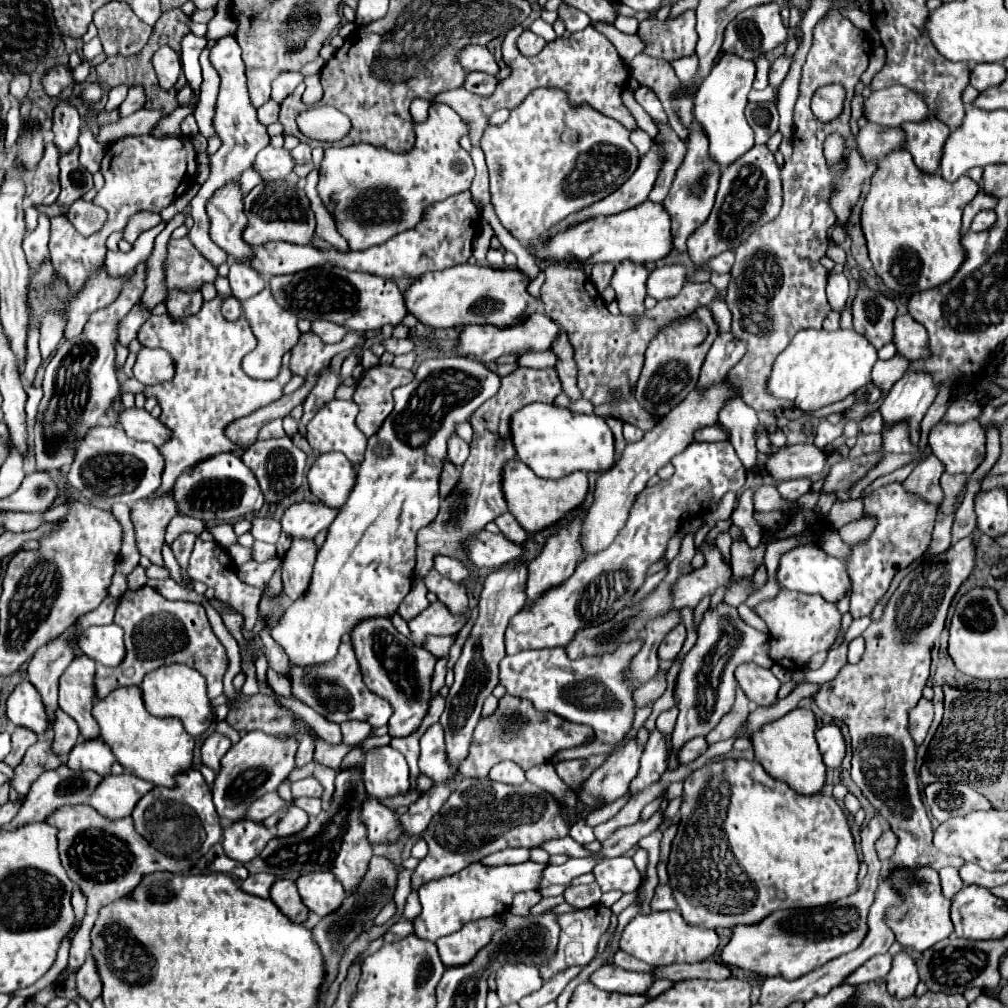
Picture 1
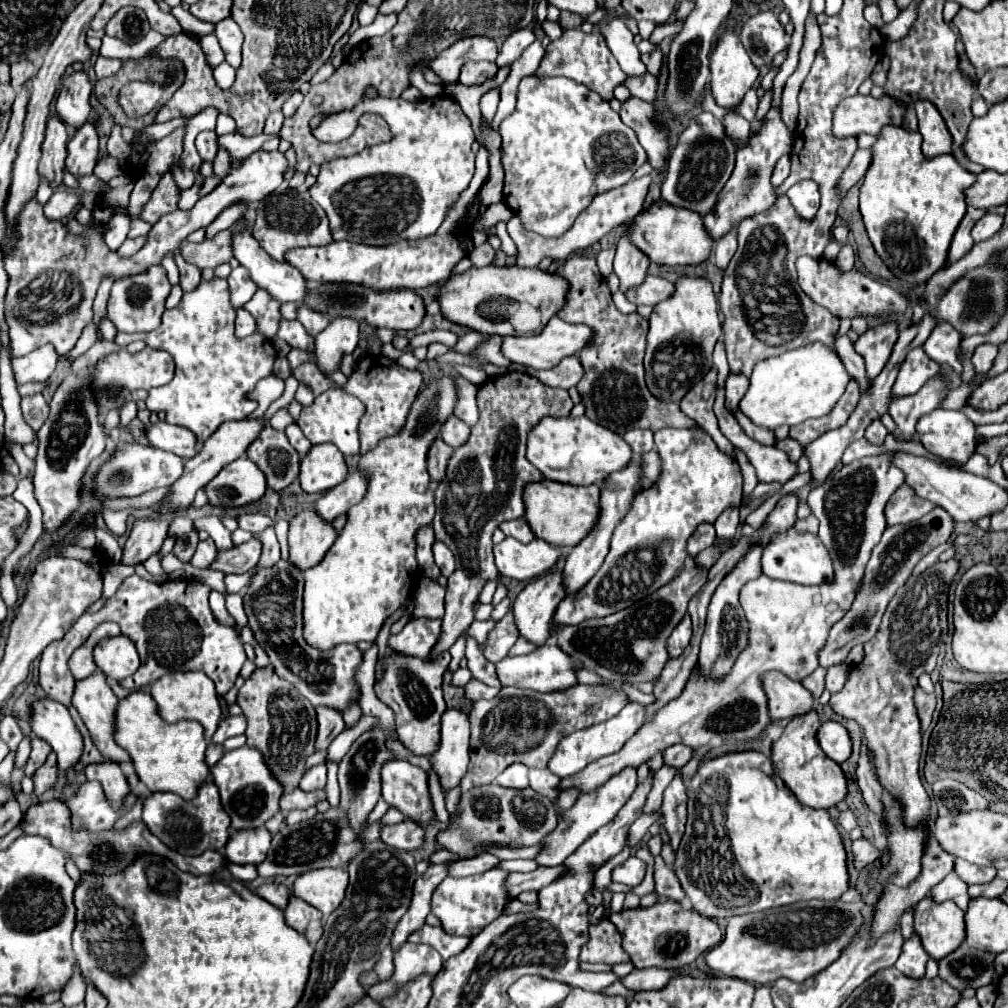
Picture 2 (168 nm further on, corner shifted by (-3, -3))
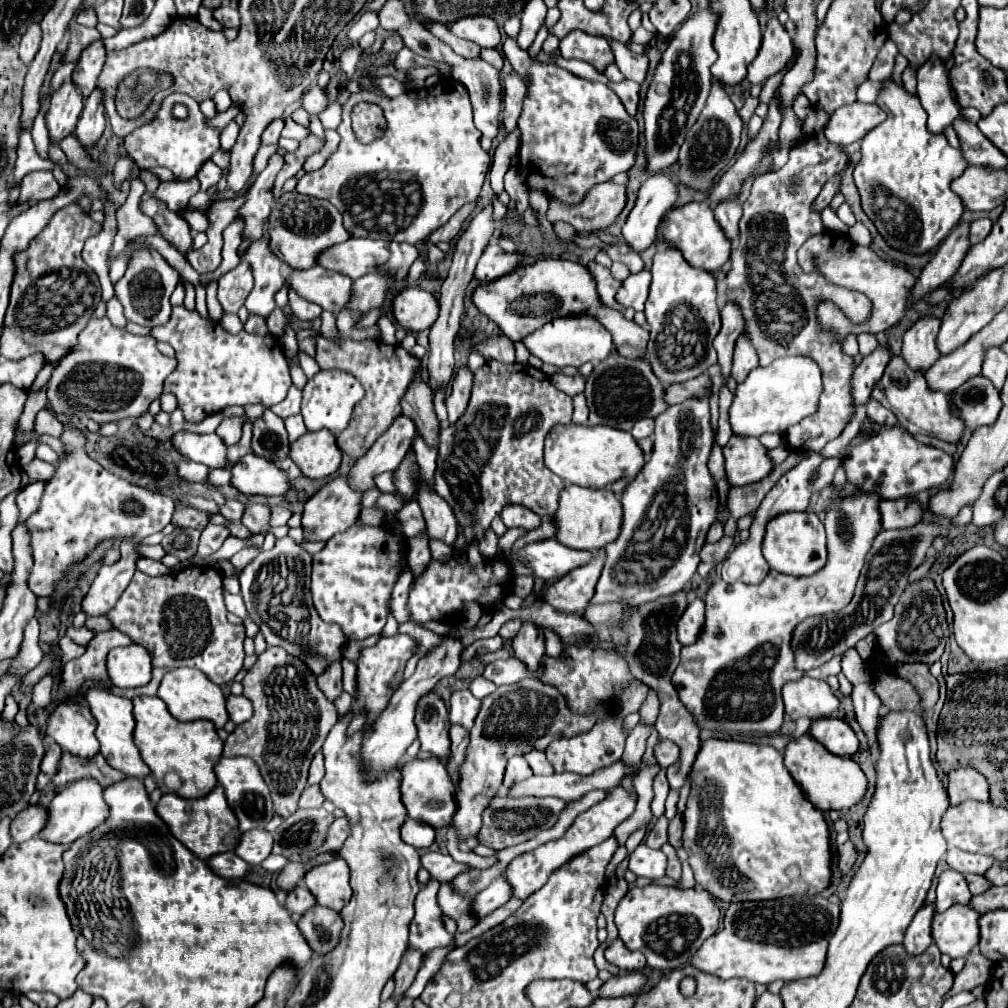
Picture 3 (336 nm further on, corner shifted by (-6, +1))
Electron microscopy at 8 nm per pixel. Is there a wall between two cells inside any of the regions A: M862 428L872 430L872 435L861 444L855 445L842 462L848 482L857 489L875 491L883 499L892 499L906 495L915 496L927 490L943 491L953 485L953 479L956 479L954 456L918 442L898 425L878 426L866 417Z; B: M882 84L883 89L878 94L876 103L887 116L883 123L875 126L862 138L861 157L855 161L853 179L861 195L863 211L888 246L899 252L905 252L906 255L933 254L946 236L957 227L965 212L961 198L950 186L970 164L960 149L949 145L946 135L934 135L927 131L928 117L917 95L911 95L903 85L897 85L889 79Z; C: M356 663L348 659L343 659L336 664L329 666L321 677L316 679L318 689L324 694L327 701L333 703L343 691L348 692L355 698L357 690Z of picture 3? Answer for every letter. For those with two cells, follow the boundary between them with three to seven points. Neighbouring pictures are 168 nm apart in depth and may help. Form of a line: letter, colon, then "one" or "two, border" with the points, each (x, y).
A: one
B: one
C: two, border (340, 662), (342, 687), (344, 689)

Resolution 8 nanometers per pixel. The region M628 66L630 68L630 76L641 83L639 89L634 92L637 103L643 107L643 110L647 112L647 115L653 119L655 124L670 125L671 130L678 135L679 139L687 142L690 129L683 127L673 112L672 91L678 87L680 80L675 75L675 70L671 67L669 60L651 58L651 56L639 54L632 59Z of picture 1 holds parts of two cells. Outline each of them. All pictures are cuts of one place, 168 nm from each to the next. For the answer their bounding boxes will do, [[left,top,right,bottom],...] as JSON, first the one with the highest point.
[[628,54,690,142],[634,85,668,124]]

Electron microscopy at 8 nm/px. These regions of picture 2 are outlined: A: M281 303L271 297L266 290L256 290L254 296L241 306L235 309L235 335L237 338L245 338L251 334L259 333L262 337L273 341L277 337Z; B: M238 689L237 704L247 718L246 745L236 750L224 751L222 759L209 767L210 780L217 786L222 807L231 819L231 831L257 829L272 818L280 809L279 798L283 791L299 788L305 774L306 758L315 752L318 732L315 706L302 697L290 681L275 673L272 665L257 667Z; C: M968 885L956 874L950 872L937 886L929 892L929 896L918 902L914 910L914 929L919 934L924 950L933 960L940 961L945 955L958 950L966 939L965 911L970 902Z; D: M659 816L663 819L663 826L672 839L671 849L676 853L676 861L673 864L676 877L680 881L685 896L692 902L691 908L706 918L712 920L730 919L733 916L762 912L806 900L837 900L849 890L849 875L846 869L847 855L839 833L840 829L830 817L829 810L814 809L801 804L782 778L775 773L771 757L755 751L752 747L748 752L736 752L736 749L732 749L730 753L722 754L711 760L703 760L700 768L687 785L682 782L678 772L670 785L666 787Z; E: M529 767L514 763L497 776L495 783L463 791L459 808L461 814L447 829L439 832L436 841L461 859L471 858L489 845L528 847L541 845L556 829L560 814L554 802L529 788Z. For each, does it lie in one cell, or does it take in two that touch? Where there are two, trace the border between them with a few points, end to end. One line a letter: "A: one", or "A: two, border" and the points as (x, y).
A: two, border (241, 307), (254, 319), (258, 332)
B: two, border (244, 745), (255, 747), (259, 751), (265, 766), (283, 790)
C: two, border (928, 897), (931, 897), (936, 902), (950, 899), (964, 911)
D: two, border (687, 785), (685, 788), (686, 822), (676, 850)
E: two, border (495, 783), (507, 788), (520, 790), (528, 787)

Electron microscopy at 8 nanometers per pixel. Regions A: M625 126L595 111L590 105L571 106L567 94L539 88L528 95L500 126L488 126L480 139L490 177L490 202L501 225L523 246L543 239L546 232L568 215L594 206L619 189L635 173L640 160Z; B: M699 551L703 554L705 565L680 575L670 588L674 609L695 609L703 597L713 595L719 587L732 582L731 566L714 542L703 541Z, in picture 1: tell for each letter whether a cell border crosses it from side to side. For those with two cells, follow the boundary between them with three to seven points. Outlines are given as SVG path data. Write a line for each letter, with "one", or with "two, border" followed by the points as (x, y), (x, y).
A: one
B: one

